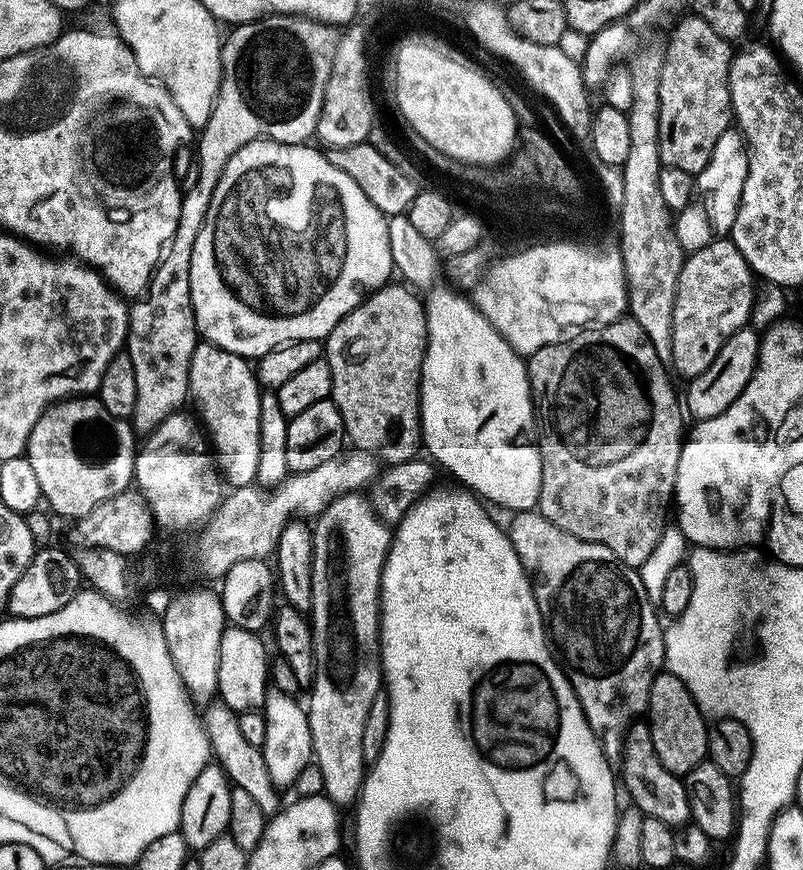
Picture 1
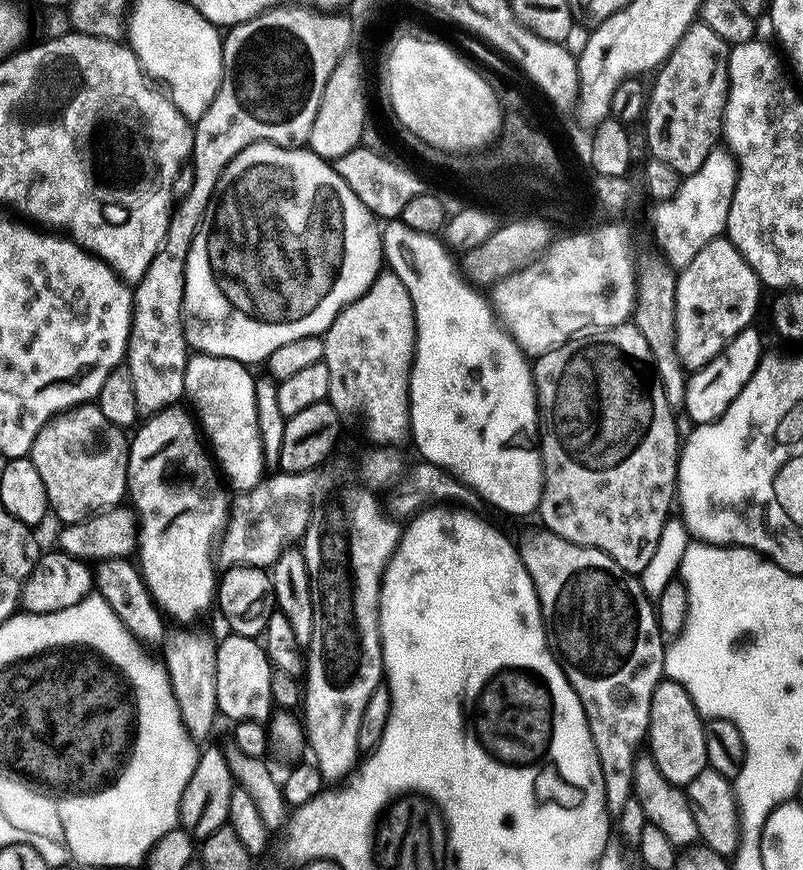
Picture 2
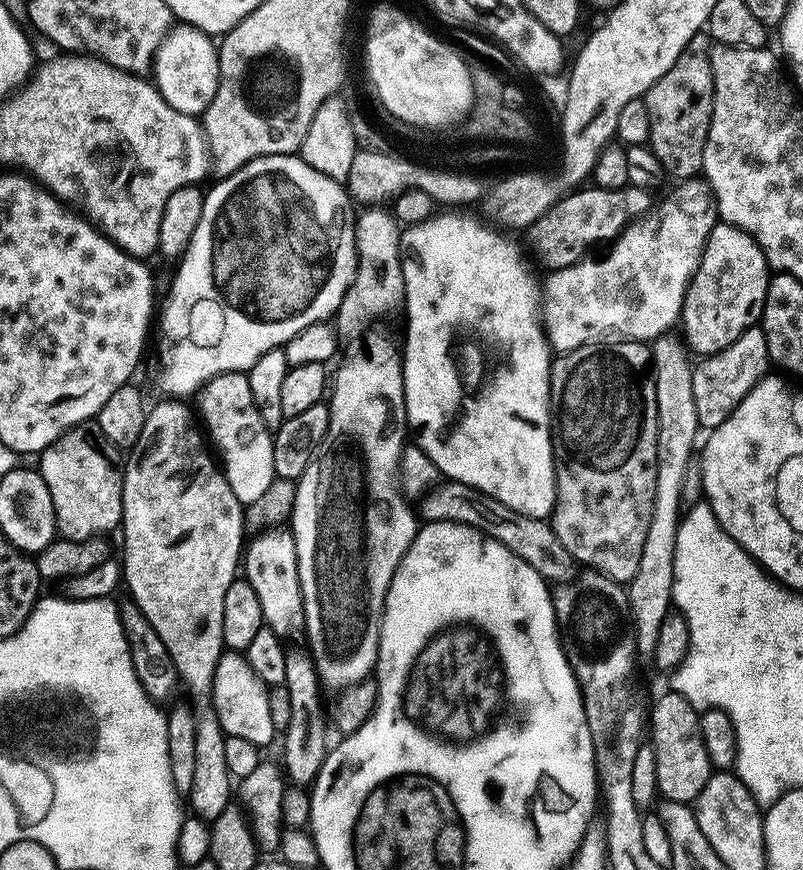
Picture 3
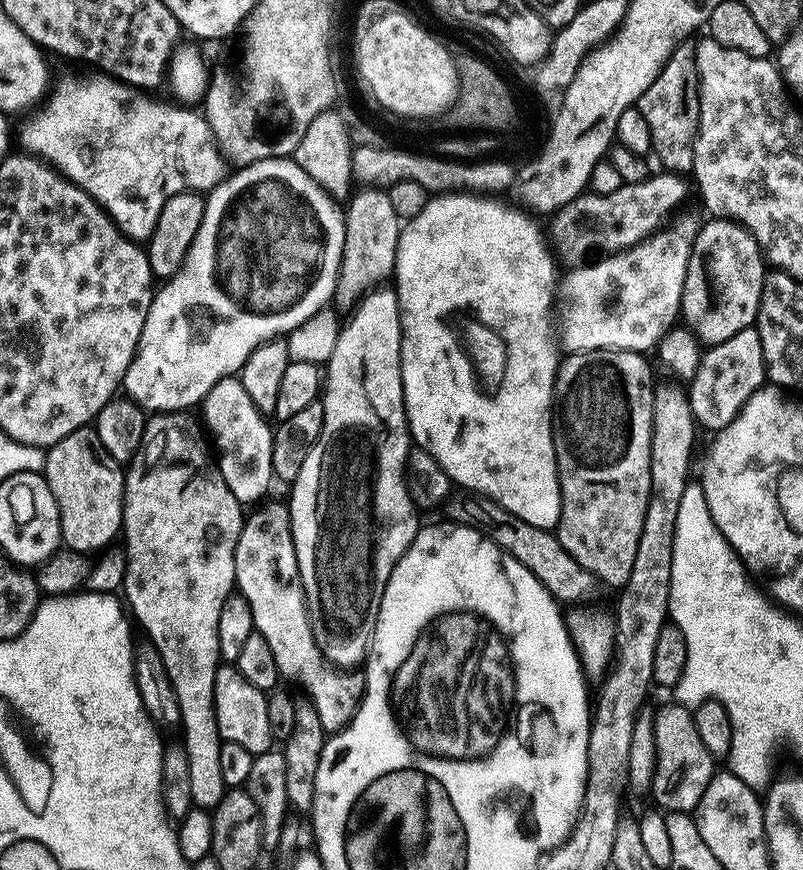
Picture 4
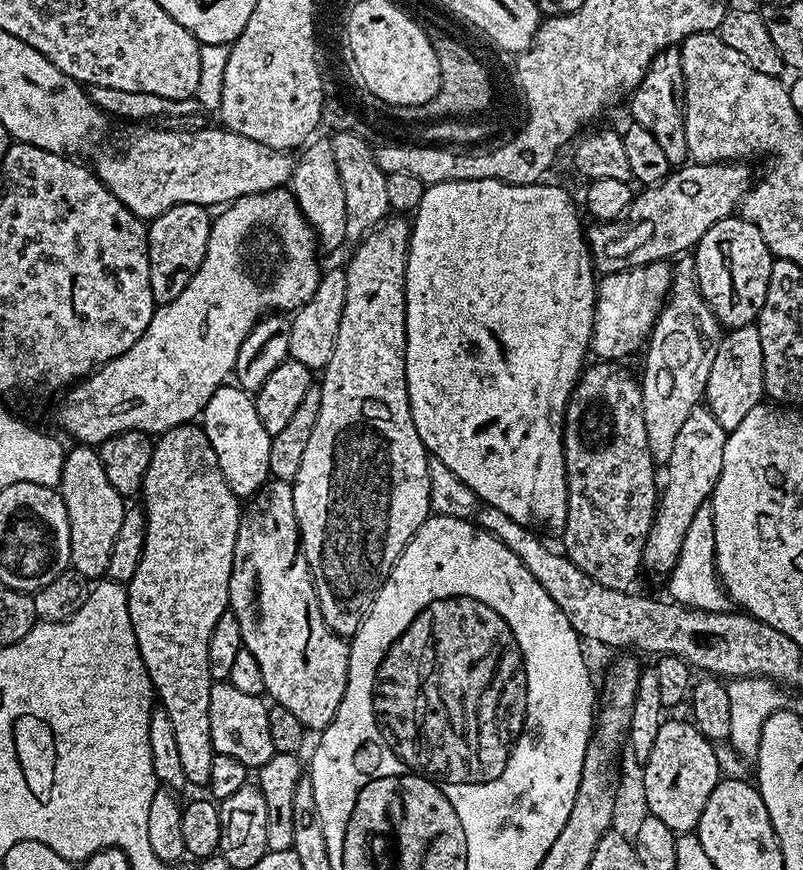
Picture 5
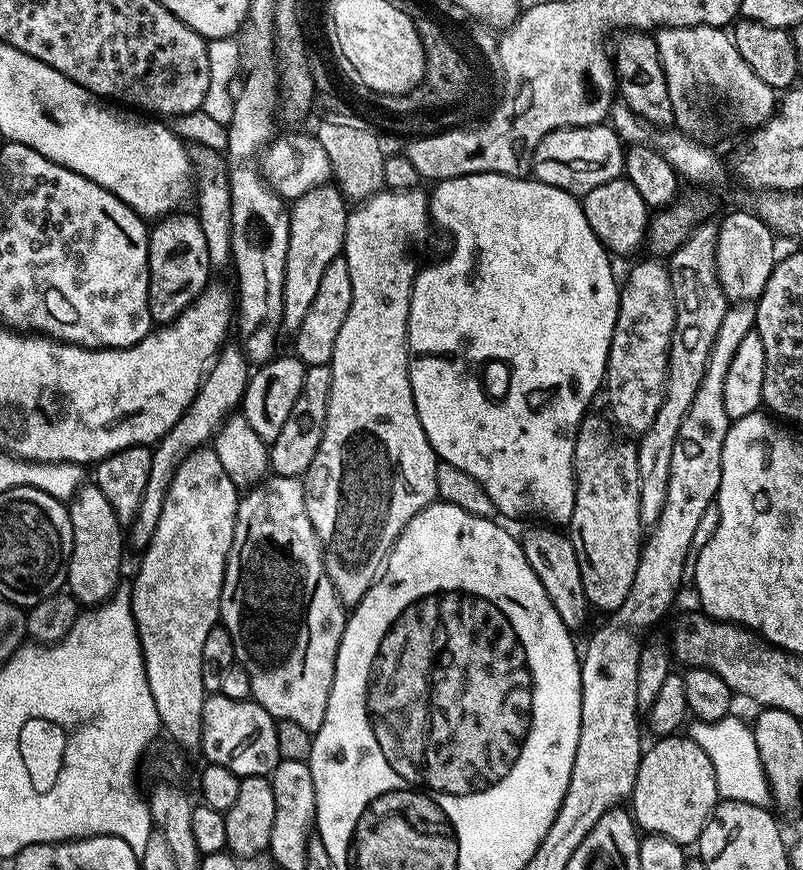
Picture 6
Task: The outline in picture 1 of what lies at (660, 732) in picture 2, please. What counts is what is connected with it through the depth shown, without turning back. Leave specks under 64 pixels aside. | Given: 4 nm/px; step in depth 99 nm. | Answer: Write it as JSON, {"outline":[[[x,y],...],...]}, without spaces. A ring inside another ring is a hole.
{"outline":[[[660,670],[652,676],[652,685],[646,697],[646,723],[654,738],[654,750],[675,776],[694,770],[694,766],[705,763],[708,755],[708,729],[705,713],[701,712],[690,690],[672,672]]]}

